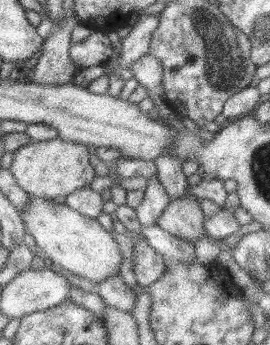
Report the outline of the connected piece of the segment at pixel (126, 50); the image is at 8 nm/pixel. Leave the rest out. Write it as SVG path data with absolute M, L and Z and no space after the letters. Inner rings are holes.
M140 16L133 29L122 40L119 65L127 69L148 52L153 31L158 28L158 16Z

